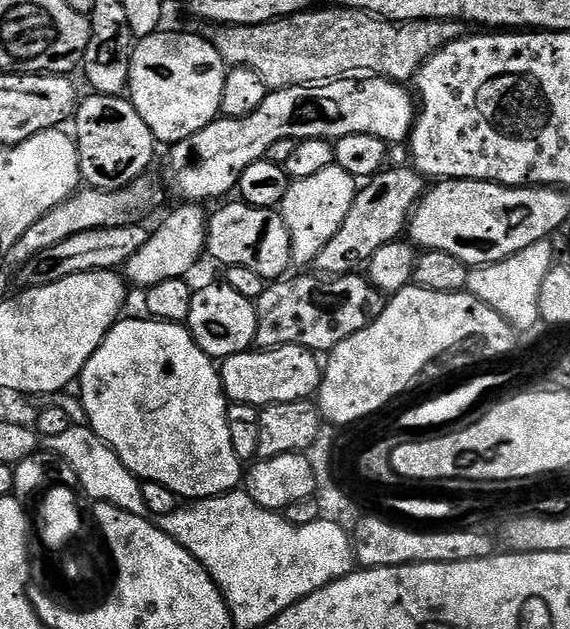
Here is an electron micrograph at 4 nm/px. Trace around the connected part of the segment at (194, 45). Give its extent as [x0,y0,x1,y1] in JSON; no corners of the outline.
[128,29,227,145]

